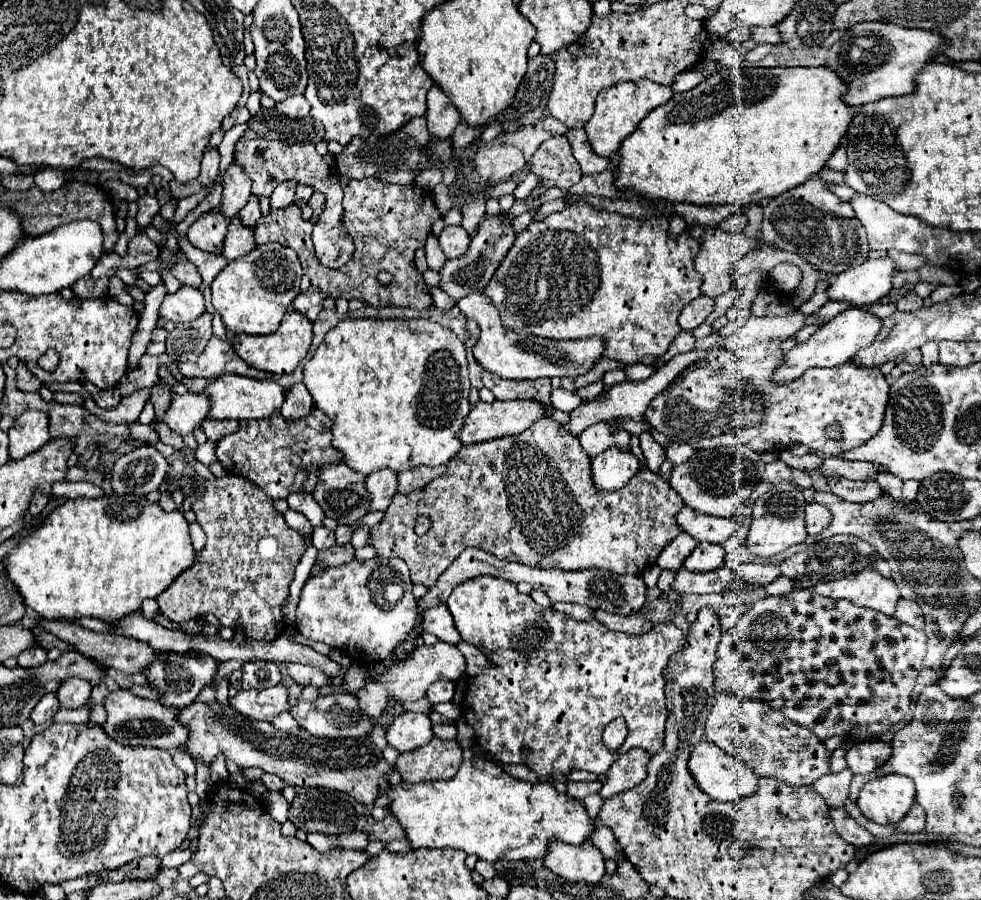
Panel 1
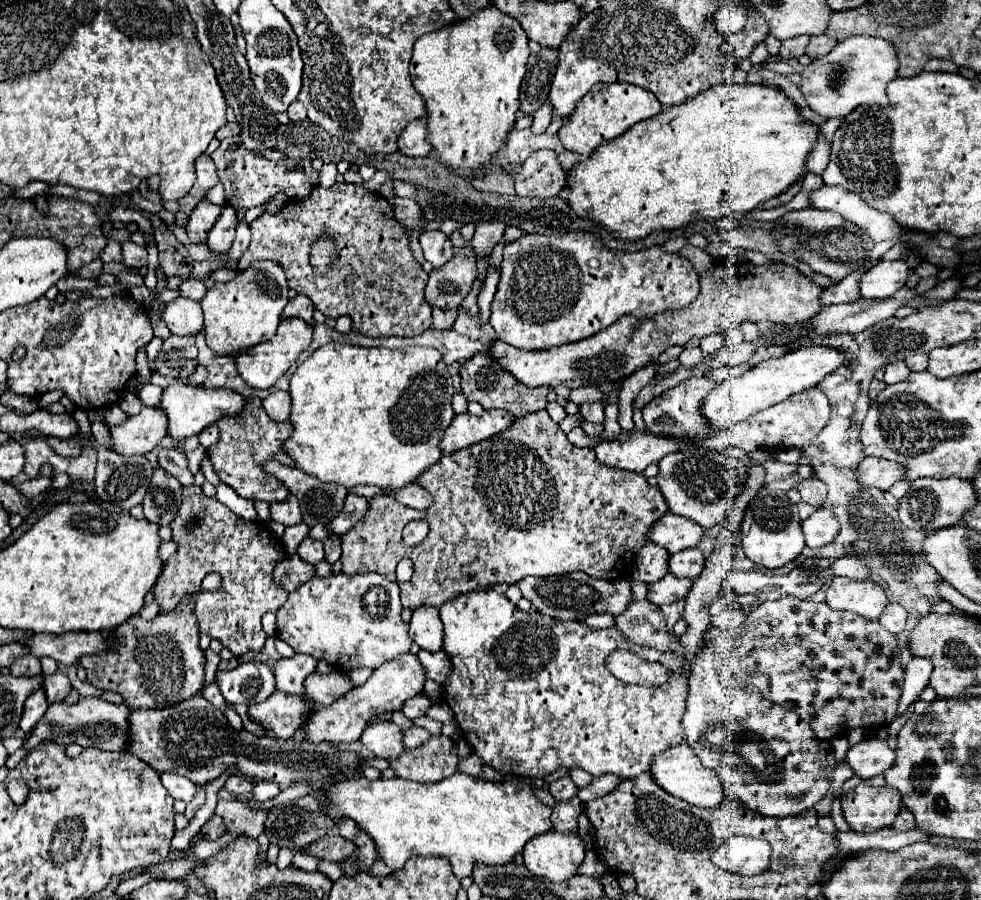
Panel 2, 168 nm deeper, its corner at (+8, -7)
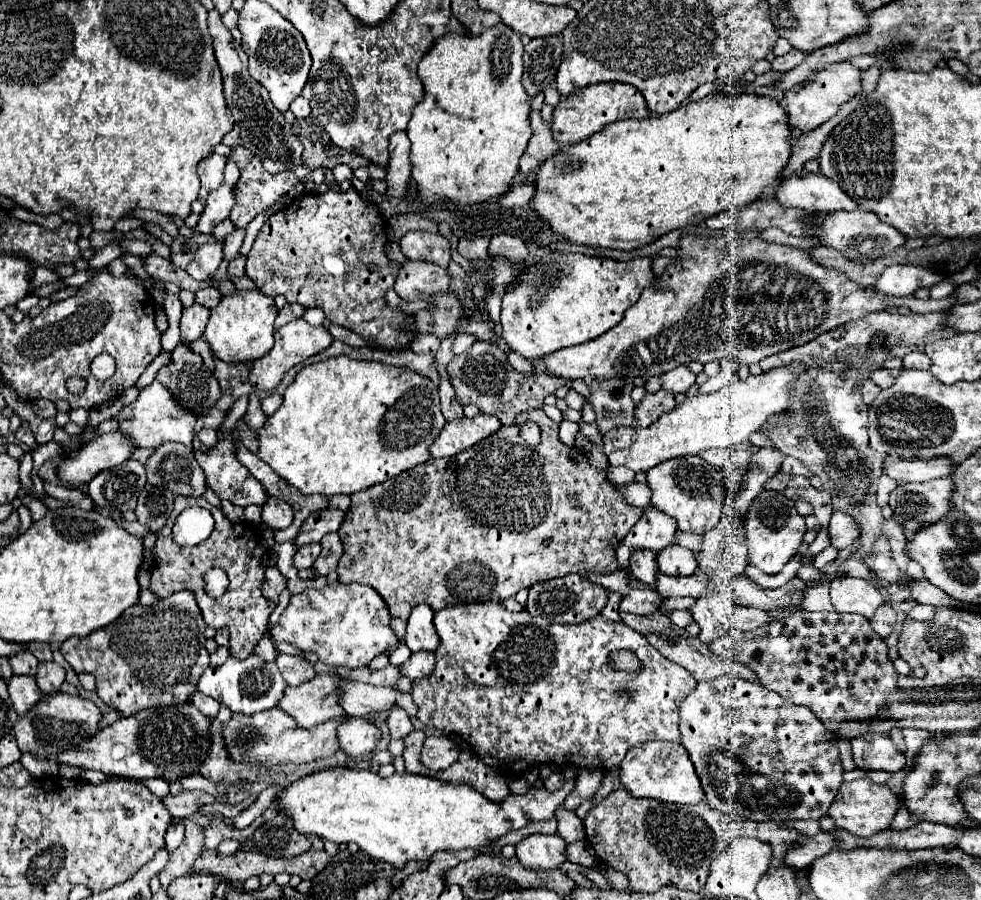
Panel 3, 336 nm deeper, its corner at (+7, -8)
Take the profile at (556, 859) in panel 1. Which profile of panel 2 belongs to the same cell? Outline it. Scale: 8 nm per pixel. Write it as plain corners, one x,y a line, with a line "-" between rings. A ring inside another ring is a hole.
547,832
531,838
523,848
525,866
535,874
553,882
569,880
577,874
585,858
585,842
579,834

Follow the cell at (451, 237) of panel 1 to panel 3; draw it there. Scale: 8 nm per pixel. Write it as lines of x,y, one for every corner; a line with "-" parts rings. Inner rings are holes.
408,231
400,241
402,253
412,261
430,261
438,267
450,265
450,241
438,233

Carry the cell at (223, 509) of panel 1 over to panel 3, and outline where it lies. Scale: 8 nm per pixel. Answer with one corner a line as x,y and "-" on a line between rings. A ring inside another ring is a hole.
178,495
174,499
174,511
166,519
166,525
158,531
156,565
152,571
150,591
158,597
168,597
168,595
178,593
182,589
194,591
198,597
198,607
202,611
206,625
214,627
214,629
228,629
228,633
230,633
230,643
228,643
230,655
236,659
246,659
248,655
254,653
256,643
266,635
268,617
276,609
274,601
266,601
266,597
262,597
262,577
266,571
266,565
264,565
266,555
268,555
268,549
262,541
262,533
254,523
250,523
250,521
232,523
226,519
226,515
218,507
210,505
204,497
182,497
182,495
-
190,505
206,507
214,515
216,527
214,527
212,535
206,541
202,541
200,545
178,547
170,537
172,525
176,521
176,517
-
212,567
220,567
230,579
230,585
220,599
214,599
204,591
204,575

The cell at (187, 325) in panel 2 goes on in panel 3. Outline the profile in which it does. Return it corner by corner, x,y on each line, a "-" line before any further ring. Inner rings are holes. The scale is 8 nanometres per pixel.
194,303
192,307
186,307
180,317
180,331
184,341
196,341
204,335
206,323
210,317
210,309

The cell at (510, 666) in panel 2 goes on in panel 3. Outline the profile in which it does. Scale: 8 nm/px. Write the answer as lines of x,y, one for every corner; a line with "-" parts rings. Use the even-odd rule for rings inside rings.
464,603
464,605
454,605
454,607
444,607
442,611
436,613
434,617
434,625
440,637
440,645
436,649
436,669
428,679
418,679
414,681
414,689
412,689
412,697
414,703
418,705
418,719
426,725
426,727
436,727
442,729
446,733
458,733
470,747
472,751
476,751
476,755
490,767
496,767
500,773
506,773
506,777
516,777
516,775
524,775
526,771
544,765
544,763
556,763
556,765
574,765
580,769
600,769
604,773
618,773
618,763
622,763
622,757
626,757
626,753
640,743
646,741
654,741
654,739
662,739
662,741
680,741
680,731
678,731
678,705
684,701
686,695
692,693
692,689
696,687
694,677
690,677
690,673
686,673
686,669
682,669
680,665
668,661
666,657
662,657
656,649
652,649
652,645
646,641
646,637
642,637
640,633
632,631
628,625
624,623
614,623
608,621
604,615
594,617
592,621
584,621
578,625
558,625
558,623
550,623
542,617
534,617
528,611
522,613
512,613
508,611
502,603
-
616,649
630,649
634,651
640,661
642,661
642,671
640,673
624,673
624,671
614,671
608,665
608,655

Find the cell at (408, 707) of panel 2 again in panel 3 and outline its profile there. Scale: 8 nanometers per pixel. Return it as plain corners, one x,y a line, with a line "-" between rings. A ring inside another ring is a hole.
394,707
390,717
388,717
388,727
390,727
390,735
392,737
406,737
406,733
410,733
414,727
410,723
410,717
404,709

